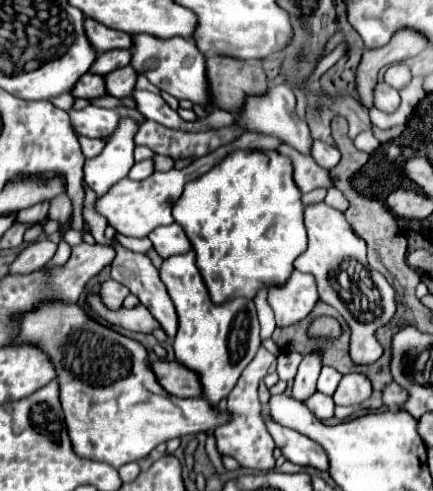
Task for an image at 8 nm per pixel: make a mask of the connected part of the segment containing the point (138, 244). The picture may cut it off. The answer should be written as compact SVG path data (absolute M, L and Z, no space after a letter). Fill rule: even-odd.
M119 233L115 234L115 238L120 244L123 244L125 248L129 248L129 250L133 250L133 252L141 252L141 254L147 254L147 252L153 248L149 238L126 237Z

